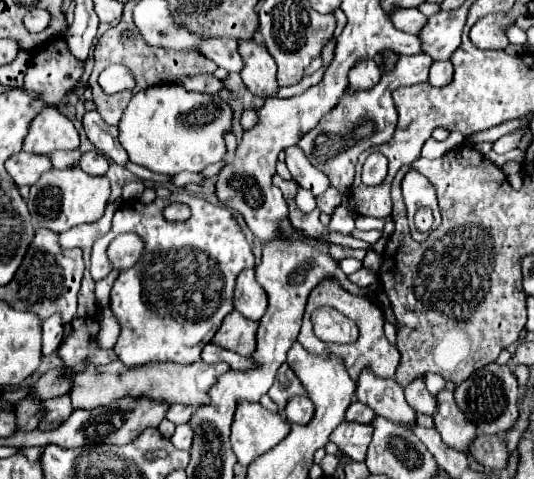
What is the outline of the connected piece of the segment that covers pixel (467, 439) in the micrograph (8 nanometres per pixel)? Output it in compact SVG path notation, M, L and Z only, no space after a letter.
M442 390L436 400L438 400L438 410L434 412L432 418L434 418L436 430L442 436L442 442L446 442L446 446L454 450L464 452L466 446L470 446L470 442L474 440L476 428L470 422L466 422L450 390Z

